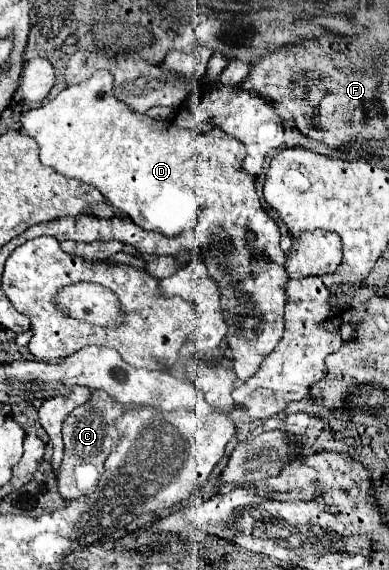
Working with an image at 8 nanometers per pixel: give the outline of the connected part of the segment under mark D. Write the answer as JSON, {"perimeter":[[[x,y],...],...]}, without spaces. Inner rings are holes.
{"perimeter":[[[97,71],[83,83],[63,89],[49,103],[23,113],[21,131],[37,141],[43,165],[99,189],[113,207],[139,227],[167,237],[177,237],[199,227],[201,233],[209,235],[211,245],[203,245],[201,255],[209,269],[209,277],[221,287],[221,315],[225,315],[229,327],[225,339],[233,353],[237,383],[244,383],[247,377],[257,372],[265,355],[273,351],[283,335],[283,285],[289,275],[285,271],[285,253],[279,247],[279,227],[261,207],[255,193],[255,181],[241,173],[243,143],[221,129],[197,135],[189,129],[177,127],[173,121],[159,121],[133,113],[113,95],[111,87],[113,75],[109,71]],[[253,251],[265,251],[265,255],[269,255],[269,267],[257,267],[257,271],[253,271]]]}

